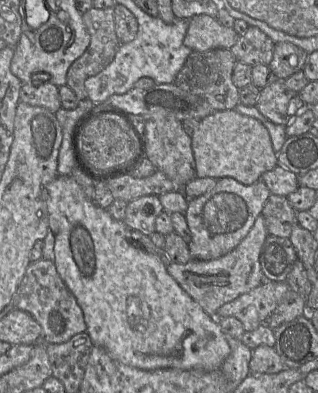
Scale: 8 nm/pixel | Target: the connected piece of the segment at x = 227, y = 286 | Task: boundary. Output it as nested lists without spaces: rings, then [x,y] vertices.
[[[259,215],[247,236],[232,251],[213,260],[191,260],[186,264],[170,263],[166,266],[169,275],[211,317],[218,309],[256,288],[263,281],[260,253],[269,235],[263,215]]]

